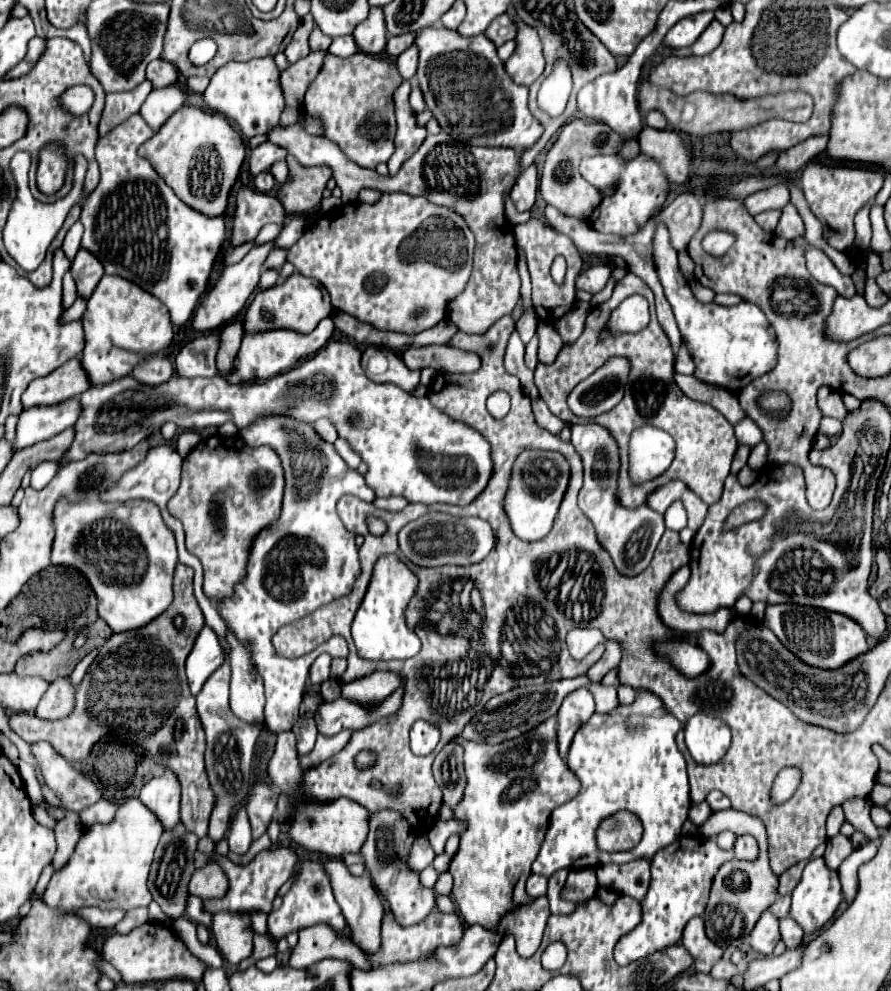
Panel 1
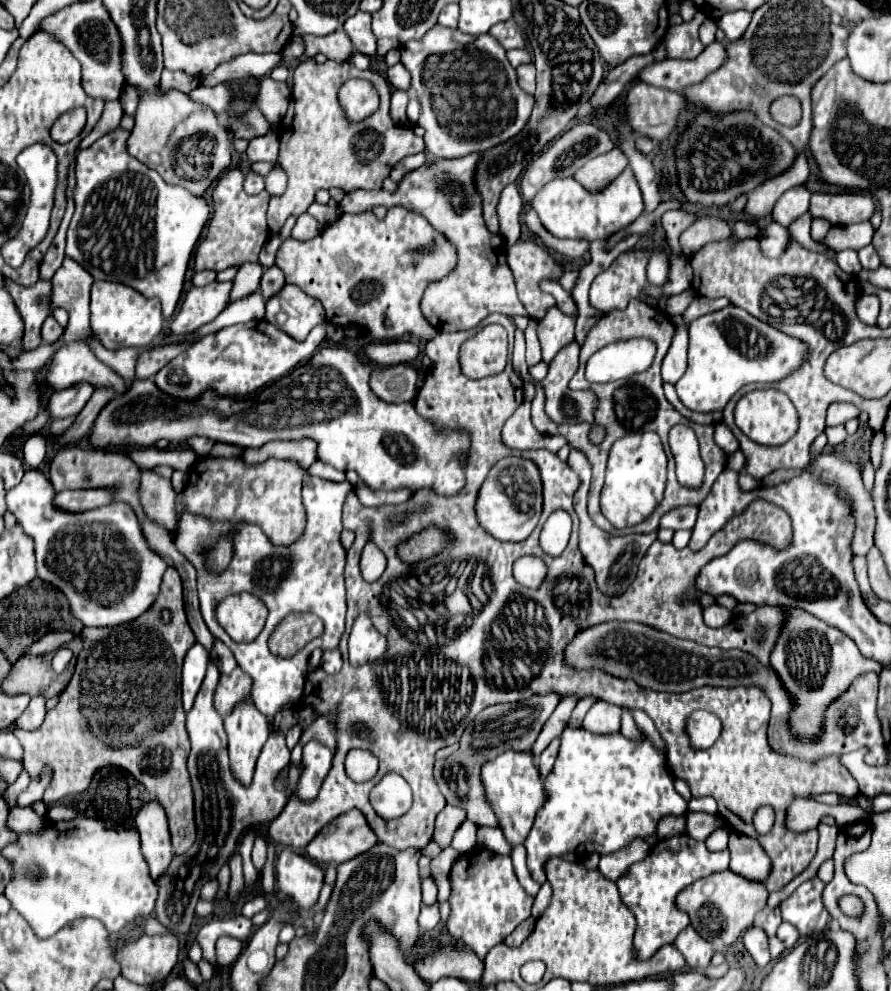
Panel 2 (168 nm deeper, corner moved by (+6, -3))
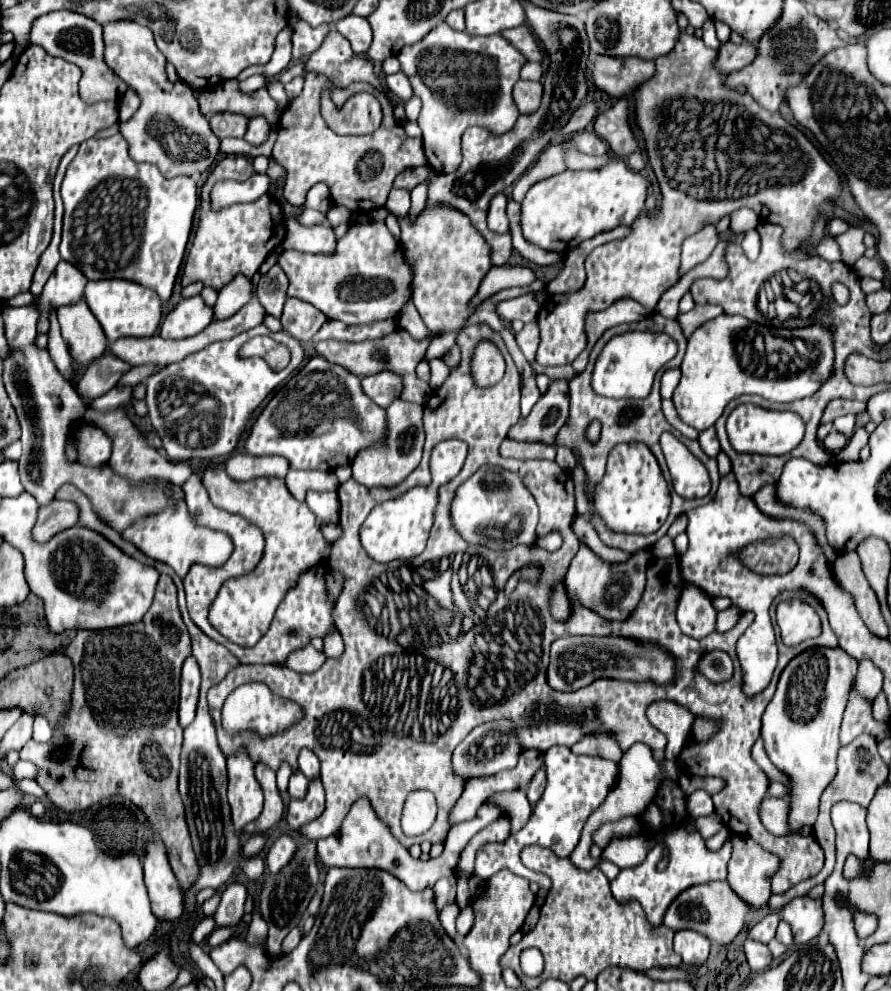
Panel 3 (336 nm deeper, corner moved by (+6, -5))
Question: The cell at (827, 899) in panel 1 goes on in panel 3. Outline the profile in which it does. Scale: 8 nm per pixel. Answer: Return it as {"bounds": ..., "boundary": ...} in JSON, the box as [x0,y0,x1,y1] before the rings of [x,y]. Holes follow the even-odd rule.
{"bounds":[782,896,824,944],"boundary":[[[798,896],[788,902],[782,910],[782,920],[792,926],[794,942],[808,944],[814,940],[824,926],[824,912],[822,912],[822,898]]]}

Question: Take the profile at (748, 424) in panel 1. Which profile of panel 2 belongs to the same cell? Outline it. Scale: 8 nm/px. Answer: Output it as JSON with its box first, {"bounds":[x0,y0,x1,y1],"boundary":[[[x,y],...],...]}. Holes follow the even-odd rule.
{"bounds":[714,422,738,454],"boundary":[[[724,422],[714,424],[714,440],[726,454],[732,454],[738,450],[738,440],[734,438],[734,434],[730,432],[730,428]]]}

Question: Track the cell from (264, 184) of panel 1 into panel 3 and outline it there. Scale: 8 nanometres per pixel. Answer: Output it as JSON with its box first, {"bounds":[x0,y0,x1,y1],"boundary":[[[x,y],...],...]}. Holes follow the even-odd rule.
{"bounds":[212,172,270,208],"boundary":[[[256,172],[244,182],[234,182],[234,180],[218,182],[212,188],[212,204],[214,208],[224,208],[236,202],[254,202],[268,192],[268,182],[270,178],[266,174],[256,174]]]}

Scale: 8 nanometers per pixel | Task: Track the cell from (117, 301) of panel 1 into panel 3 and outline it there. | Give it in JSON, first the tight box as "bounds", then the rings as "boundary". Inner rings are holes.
{"bounds":[84,280,162,342],"boundary":[[[124,280],[88,282],[84,300],[86,300],[90,312],[100,322],[100,326],[110,342],[116,342],[118,338],[124,338],[124,336],[148,338],[158,332],[160,318],[162,318],[162,304],[160,304],[160,298],[154,294],[154,290],[136,286],[134,282],[124,282]]]}

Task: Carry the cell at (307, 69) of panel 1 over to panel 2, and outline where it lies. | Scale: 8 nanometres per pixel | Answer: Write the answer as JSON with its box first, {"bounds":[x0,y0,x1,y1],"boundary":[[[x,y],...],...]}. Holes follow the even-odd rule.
{"bounds":[256,78,290,126],"boundary":[[[264,78],[260,82],[260,92],[256,94],[256,108],[264,114],[264,118],[278,126],[286,116],[286,108],[290,104],[290,88],[286,82],[274,82],[272,78]]]}

